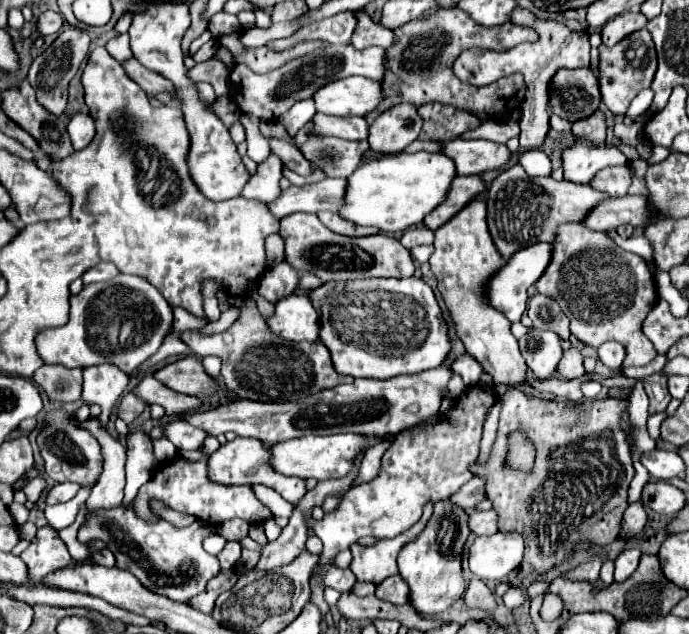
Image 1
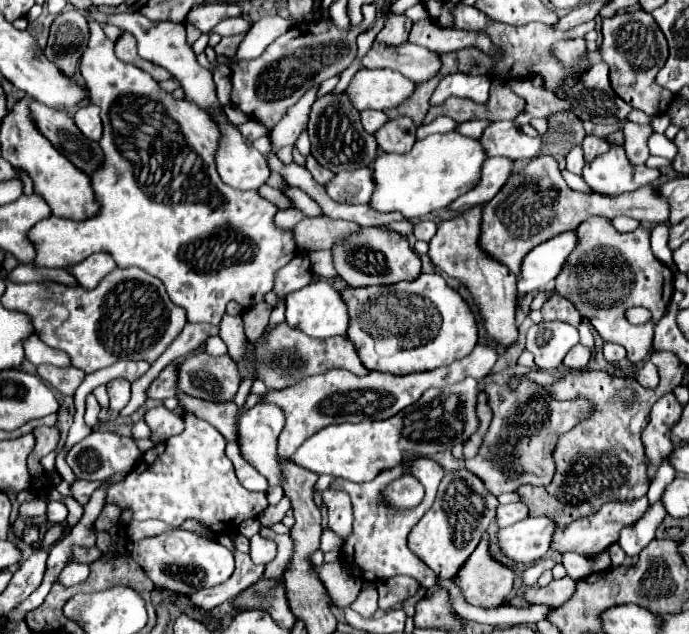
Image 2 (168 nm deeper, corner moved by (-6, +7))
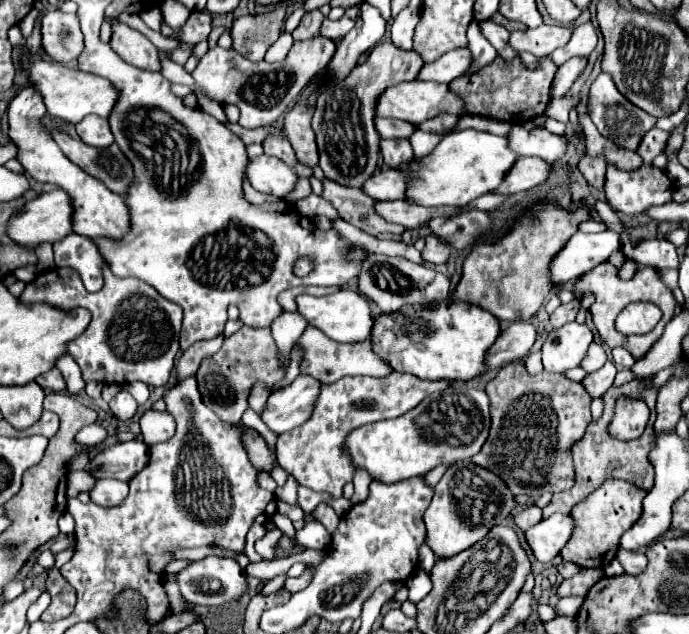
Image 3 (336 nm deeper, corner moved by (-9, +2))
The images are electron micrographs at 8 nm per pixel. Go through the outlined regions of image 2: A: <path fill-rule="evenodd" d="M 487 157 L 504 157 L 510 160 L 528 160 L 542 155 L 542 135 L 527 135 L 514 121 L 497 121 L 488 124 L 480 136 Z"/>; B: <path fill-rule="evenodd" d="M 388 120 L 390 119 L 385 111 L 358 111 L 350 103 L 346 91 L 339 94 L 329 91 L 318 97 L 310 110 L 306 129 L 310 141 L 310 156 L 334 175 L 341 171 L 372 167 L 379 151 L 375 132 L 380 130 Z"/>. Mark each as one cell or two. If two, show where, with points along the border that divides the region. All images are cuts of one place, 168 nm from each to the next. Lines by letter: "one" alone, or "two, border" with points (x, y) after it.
A: one
B: two, border (360, 111), (361, 125), (373, 135)

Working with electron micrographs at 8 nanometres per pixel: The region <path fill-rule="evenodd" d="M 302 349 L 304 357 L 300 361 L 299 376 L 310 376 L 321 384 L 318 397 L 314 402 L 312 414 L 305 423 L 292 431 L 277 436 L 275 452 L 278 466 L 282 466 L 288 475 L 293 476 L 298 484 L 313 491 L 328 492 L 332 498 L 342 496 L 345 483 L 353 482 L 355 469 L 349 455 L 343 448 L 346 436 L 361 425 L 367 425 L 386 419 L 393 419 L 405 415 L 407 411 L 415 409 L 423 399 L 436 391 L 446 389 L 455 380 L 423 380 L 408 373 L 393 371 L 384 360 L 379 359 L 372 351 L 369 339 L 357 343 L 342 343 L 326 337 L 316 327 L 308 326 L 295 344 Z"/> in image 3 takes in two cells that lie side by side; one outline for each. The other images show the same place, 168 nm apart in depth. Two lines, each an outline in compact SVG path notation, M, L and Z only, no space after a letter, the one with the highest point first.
M308 326L304 329L302 336L295 344L298 349L302 349L304 357L300 361L299 376L310 376L320 384L330 384L340 380L345 376L370 376L385 377L393 370L384 360L379 359L372 351L369 339L357 343L342 343L326 337L316 327Z
M393 371L380 378L345 376L334 383L321 384L310 418L292 431L277 436L274 450L278 466L303 487L328 492L332 498L338 498L342 496L344 484L353 482L356 472L343 448L346 436L361 425L401 417L432 393L446 389L454 382L450 379L423 380Z

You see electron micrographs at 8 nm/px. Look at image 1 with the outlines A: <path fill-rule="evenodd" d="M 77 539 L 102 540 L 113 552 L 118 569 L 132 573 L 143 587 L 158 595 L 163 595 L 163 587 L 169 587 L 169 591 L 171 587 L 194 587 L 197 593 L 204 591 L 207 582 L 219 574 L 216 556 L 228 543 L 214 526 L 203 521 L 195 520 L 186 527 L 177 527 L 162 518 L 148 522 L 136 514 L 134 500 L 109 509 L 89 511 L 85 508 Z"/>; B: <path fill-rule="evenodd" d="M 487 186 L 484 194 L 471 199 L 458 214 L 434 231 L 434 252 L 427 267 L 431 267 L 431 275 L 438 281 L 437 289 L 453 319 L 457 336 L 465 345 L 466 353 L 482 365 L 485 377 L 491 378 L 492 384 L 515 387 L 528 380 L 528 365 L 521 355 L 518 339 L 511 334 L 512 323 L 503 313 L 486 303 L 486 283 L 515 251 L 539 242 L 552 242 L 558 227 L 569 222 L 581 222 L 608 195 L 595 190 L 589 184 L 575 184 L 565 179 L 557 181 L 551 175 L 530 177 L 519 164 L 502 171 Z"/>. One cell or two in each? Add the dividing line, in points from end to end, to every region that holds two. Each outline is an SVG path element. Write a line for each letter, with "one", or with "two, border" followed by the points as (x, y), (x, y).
A: two, border (215, 529), (201, 544), (209, 553), (215, 556)
B: two, border (485, 193), (487, 228), (494, 246), (505, 260)

